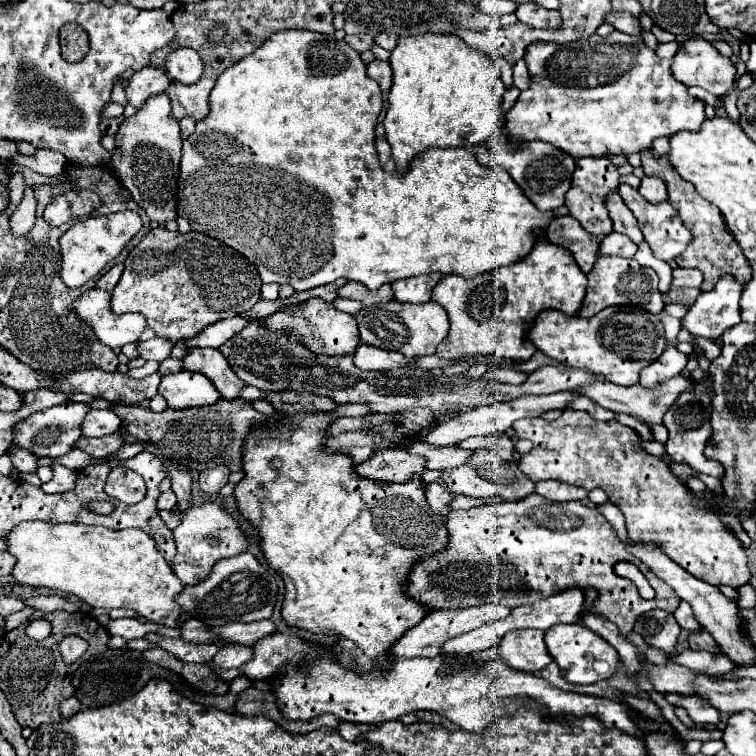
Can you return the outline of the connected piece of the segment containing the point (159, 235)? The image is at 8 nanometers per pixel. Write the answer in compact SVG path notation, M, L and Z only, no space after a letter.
M156 227L126 257L124 273L112 291L114 313L140 313L158 337L182 343L204 327L242 315L260 301L258 269L232 247L204 235Z

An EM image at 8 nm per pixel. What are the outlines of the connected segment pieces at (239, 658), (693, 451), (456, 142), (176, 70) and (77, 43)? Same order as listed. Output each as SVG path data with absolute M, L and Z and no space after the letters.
M228 645L216 653L216 657L212 659L212 667L214 669L232 669L232 667L240 667L242 663L246 663L250 659L252 659L252 647Z
M692 383L692 391L684 391L684 395L680 395L676 405L670 407L668 415L664 415L664 425L670 431L670 437L666 441L666 451L678 463L686 463L692 469L702 471L702 473L712 475L712 477L720 477L722 465L704 457L704 447L708 443L708 437L712 435L710 411L712 411L712 407L710 407L708 391L700 383Z
M406 35L400 37L396 47L390 51L390 67L394 71L394 85L388 95L388 111L384 117L386 139L392 147L392 155L398 171L404 171L410 159L422 153L426 147L474 147L492 135L496 135L504 125L504 115L500 111L502 95L506 91L500 71L488 53L466 45L458 35Z
M176 49L166 59L166 73L172 81L192 85L202 77L204 65L194 49Z
M66 25L60 29L62 57L66 61L80 61L88 53L88 35L78 25Z

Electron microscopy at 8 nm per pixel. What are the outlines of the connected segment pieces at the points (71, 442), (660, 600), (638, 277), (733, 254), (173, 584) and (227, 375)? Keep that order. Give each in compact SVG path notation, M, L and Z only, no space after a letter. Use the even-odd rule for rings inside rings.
M66 401L62 405L54 405L46 411L38 411L14 425L12 443L18 447L24 447L24 449L30 449L38 457L66 455L76 445L76 441L82 437L82 423L84 423L84 415L88 415L88 411L92 411L90 405L74 403L74 401Z
M532 493L526 499L514 503L482 505L482 507L452 511L444 521L444 527L450 535L446 549L438 551L432 557L416 561L404 583L404 593L410 599L422 603L428 611L464 609L484 603L504 603L508 607L520 607L526 603L536 603L540 599L546 599L562 589L594 587L598 591L598 597L592 601L590 611L612 621L622 635L628 635L632 631L636 617L640 617L642 613L652 609L664 609L668 613L674 613L680 603L672 587L668 587L662 579L656 579L656 575L652 575L652 571L648 571L644 563L628 555L626 545L618 541L608 521L596 509L586 507L580 501L556 503L538 493ZM618 561L630 561L642 571L642 575L650 581L652 589L656 591L656 597L652 601L640 599L636 585L630 579L622 579L614 573L612 567Z
M598 255L596 267L592 267L592 271L588 273L588 291L578 315L592 317L610 305L634 305L644 307L650 313L660 313L664 303L658 291L658 275L650 267L642 267L636 259Z
M644 149L640 151L642 155L642 169L646 175L656 175L660 177L666 187L668 187L668 201L678 209L680 217L682 217L682 223L686 227L692 229L692 243L688 245L688 249L676 257L676 263L678 267L694 267L694 269L700 269L704 273L704 281L700 285L700 291L708 291L712 289L724 275L732 275L738 283L746 285L748 279L750 279L750 267L748 267L748 261L744 259L744 253L740 251L740 247L736 245L736 241L732 239L726 223L724 223L724 217L720 215L720 209L706 203L706 199L702 199L696 189L692 187L692 183L684 181L676 169L668 163L668 157L658 157L658 159L652 159L652 153L650 149Z
M28 521L16 525L6 537L8 553L16 559L12 569L12 577L22 585L32 587L50 587L64 591L66 595L76 595L92 607L106 607L106 609L132 609L138 615L146 617L148 621L162 623L166 627L176 627L176 619L180 615L180 607L176 605L174 597L182 591L180 579L172 573L164 557L156 551L152 537L148 537L140 529L106 529L106 527L88 527L88 525L68 525L68 523L40 523Z
M190 349L182 363L184 369L206 375L224 399L236 399L238 391L244 387L218 349Z

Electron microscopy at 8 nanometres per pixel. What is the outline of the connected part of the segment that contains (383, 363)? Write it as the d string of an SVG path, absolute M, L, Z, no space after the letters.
M360 343L354 353L354 365L364 371L388 371L396 367L396 351L386 351Z

